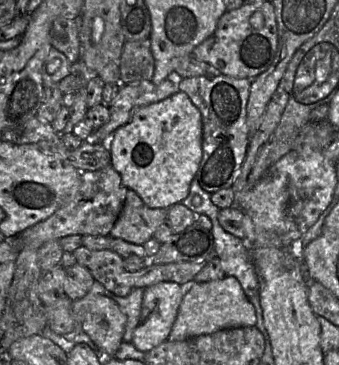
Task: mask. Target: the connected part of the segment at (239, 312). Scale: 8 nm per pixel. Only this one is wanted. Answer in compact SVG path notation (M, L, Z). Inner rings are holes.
M226 276L204 283L192 282L185 287L176 320L167 340L182 341L222 329L255 326L256 320L255 308L235 277Z

